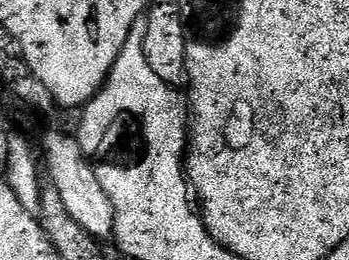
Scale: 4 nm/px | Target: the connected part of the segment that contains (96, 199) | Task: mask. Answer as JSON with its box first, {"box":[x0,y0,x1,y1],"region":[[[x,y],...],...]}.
{"box":[42,132,114,242],"region":[[[46,132],[46,133],[44,133],[42,136],[42,160],[44,163],[46,163],[46,174],[45,174],[45,170],[44,170],[44,176],[45,176],[45,179],[46,179],[46,176],[48,179],[50,179],[50,180],[47,180],[49,187],[52,187],[57,192],[59,192],[60,199],[63,200],[64,206],[66,207],[66,209],[68,209],[68,214],[72,214],[72,219],[74,221],[76,221],[76,223],[78,225],[80,225],[80,227],[83,230],[85,230],[85,232],[89,236],[93,236],[95,240],[97,240],[99,242],[106,242],[106,240],[109,241],[111,239],[111,237],[113,237],[113,235],[114,235],[114,214],[113,214],[113,212],[111,212],[111,203],[106,200],[106,195],[104,194],[104,188],[102,186],[100,186],[100,182],[97,181],[97,179],[96,179],[96,174],[94,173],[94,165],[93,165],[92,161],[89,160],[87,158],[87,156],[84,154],[84,150],[80,146],[80,142],[78,141],[77,135],[70,133],[70,136],[69,136],[69,134],[66,132]]]}

